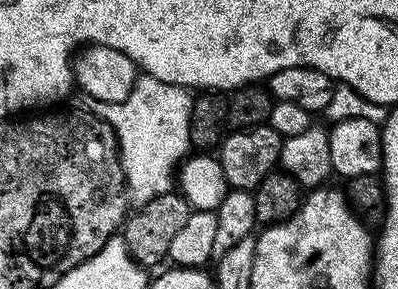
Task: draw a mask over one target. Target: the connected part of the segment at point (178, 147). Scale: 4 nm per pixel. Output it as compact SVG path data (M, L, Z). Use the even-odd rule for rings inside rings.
M139 77L132 93L128 93L124 101L93 101L94 114L99 115L118 138L118 156L122 159L126 174L126 190L133 202L135 199L135 204L150 202L171 190L176 179L176 168L191 150L191 102L192 95L187 88L149 77Z

